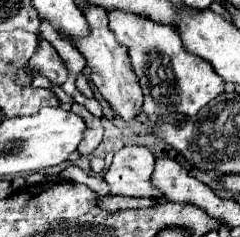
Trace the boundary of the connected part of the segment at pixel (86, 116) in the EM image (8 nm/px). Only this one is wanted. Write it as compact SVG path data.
M74 103L74 113L82 117L87 125L84 139L78 147L82 157L94 152L103 139L104 129L101 119L93 116L84 106Z

